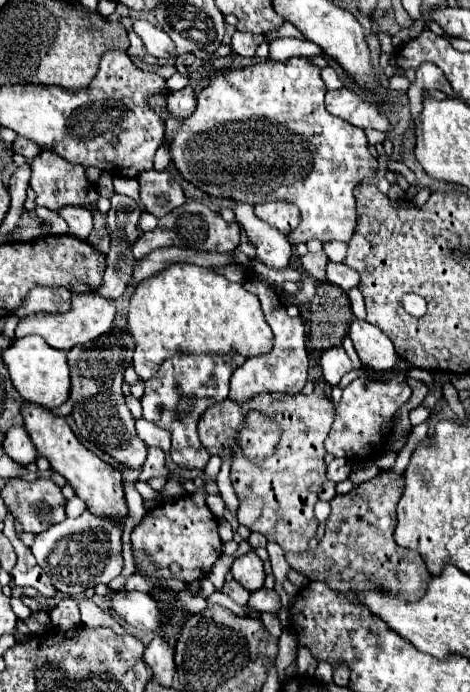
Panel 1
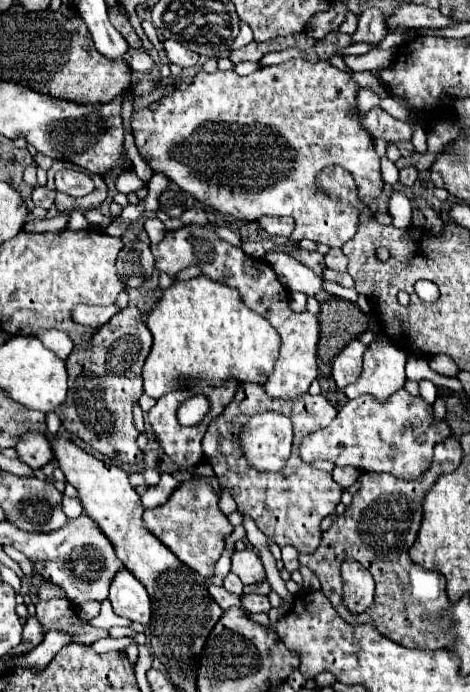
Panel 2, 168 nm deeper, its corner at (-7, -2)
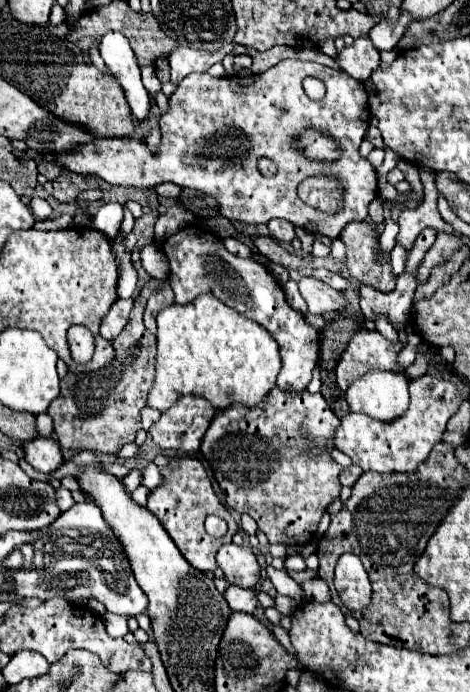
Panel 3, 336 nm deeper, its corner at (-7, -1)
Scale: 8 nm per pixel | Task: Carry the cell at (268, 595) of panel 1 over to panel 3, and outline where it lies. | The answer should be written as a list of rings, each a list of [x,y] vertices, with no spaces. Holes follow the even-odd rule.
[[[228,585],[224,599],[228,601],[228,605],[234,611],[242,611],[242,613],[254,613],[258,607],[258,599],[254,595],[254,589],[242,589],[236,585]]]

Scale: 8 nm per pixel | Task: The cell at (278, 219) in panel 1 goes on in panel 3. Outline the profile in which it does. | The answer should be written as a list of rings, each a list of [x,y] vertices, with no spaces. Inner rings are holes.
[[[284,219],[268,221],[268,231],[270,231],[270,237],[274,237],[276,241],[282,241],[282,243],[290,243],[296,237],[294,225]]]

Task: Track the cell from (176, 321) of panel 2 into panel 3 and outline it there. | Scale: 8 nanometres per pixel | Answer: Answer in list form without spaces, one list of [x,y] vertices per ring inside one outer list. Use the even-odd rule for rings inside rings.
[[[202,293],[192,305],[174,303],[162,309],[156,321],[158,355],[154,385],[148,391],[150,407],[164,411],[180,395],[200,395],[216,405],[218,411],[232,403],[252,407],[276,385],[276,375],[282,367],[276,339],[212,293]]]

